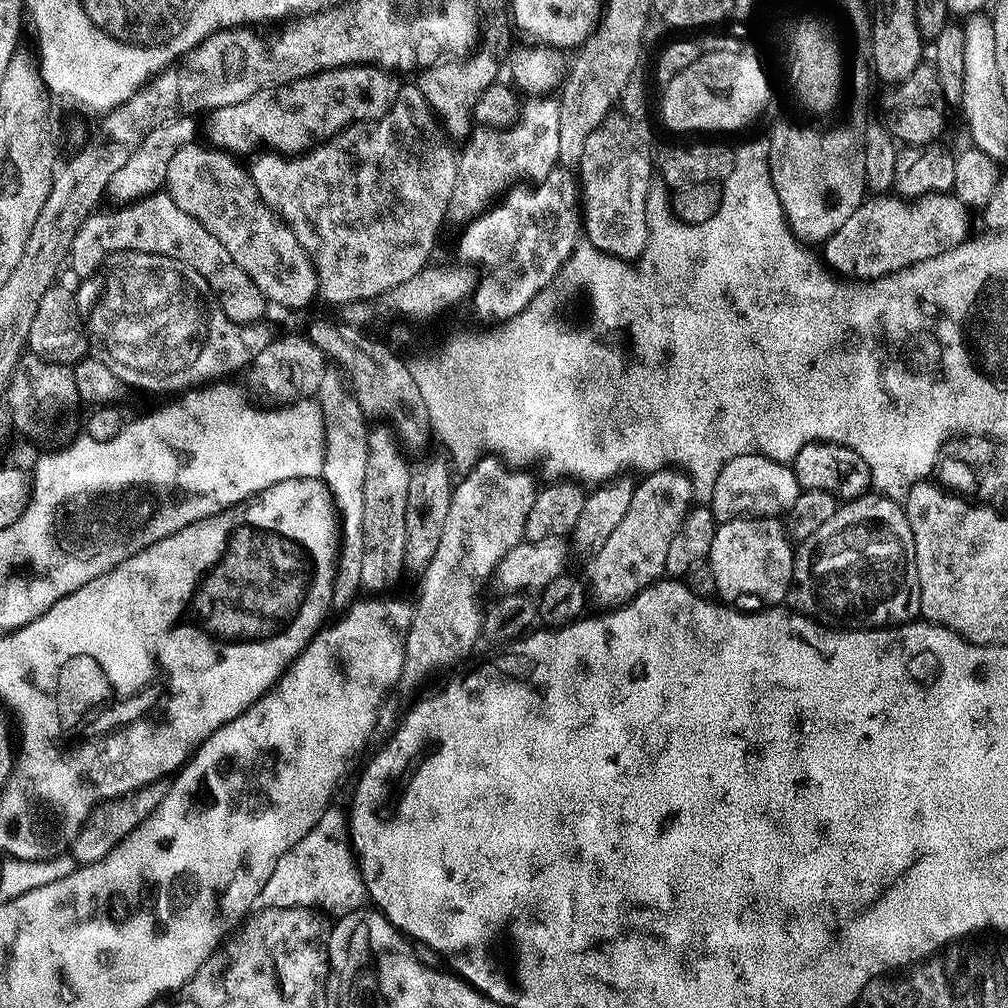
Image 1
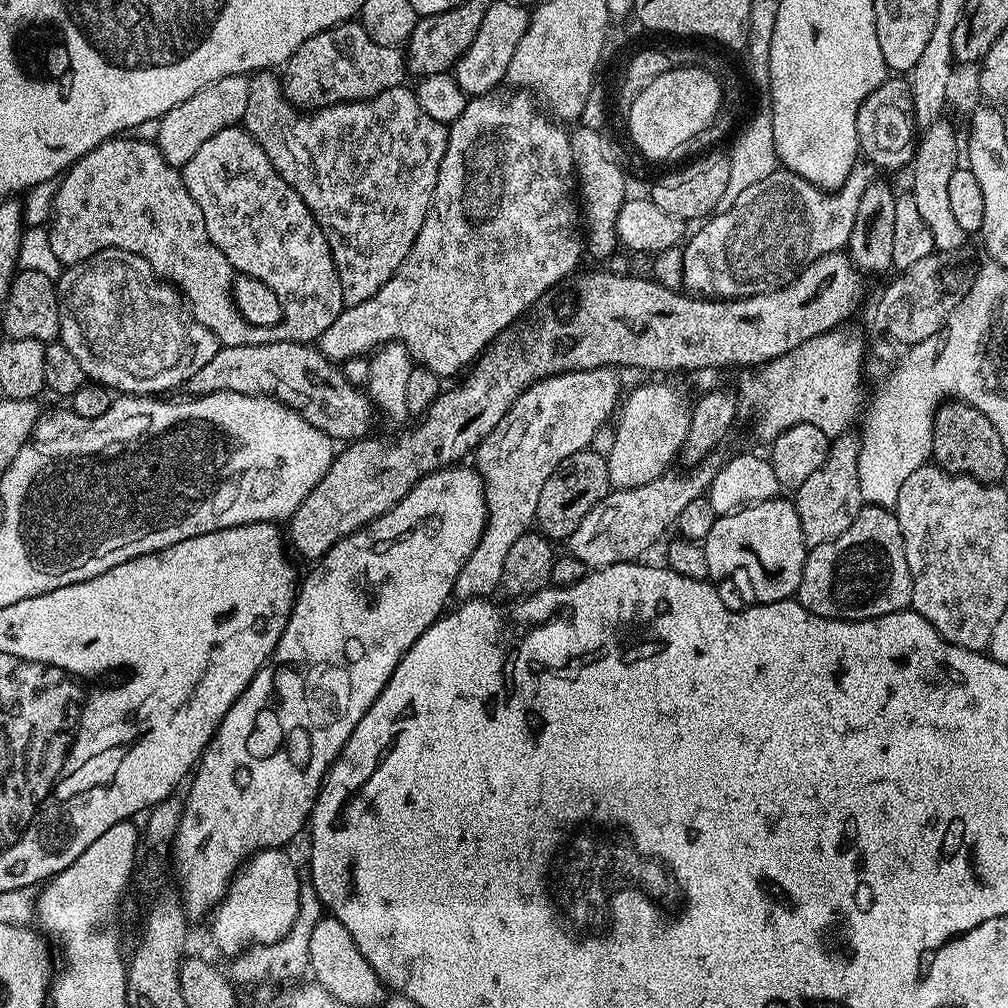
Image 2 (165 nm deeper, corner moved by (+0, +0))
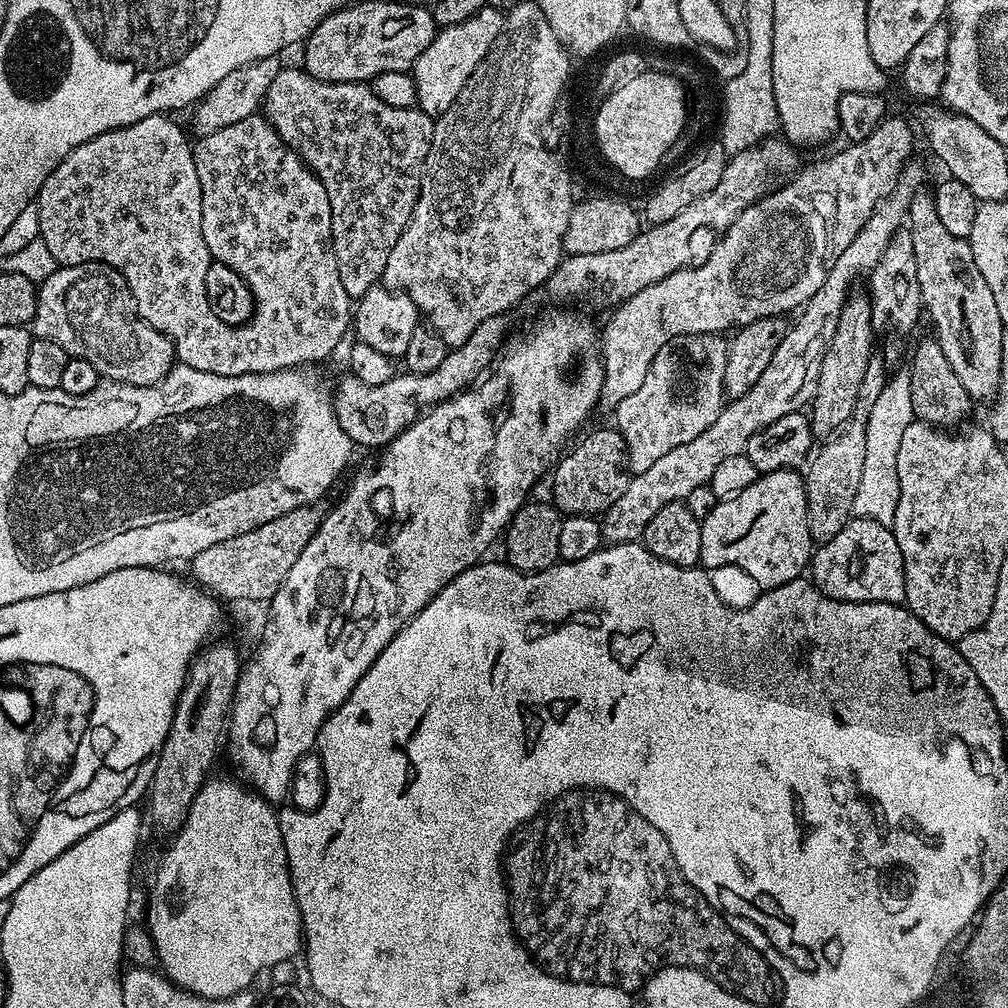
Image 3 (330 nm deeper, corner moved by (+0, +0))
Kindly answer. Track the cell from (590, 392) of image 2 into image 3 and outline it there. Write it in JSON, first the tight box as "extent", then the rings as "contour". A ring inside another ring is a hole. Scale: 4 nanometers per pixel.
{"extent":[599,115,912,410],"contour":[[[889,115],[874,130],[874,134],[870,134],[870,138],[849,143],[847,146],[849,148],[844,148],[841,152],[834,153],[829,160],[820,160],[817,164],[810,165],[809,168],[801,167],[787,182],[773,187],[769,191],[772,192],[769,196],[768,193],[761,195],[760,199],[753,202],[751,206],[743,208],[737,214],[736,221],[717,239],[720,241],[717,242],[716,249],[705,260],[703,257],[699,261],[698,266],[690,268],[677,267],[674,274],[664,276],[662,282],[654,282],[654,286],[646,286],[646,290],[638,290],[638,294],[631,296],[629,300],[624,301],[623,304],[613,311],[616,313],[609,318],[608,325],[602,328],[604,385],[600,391],[599,407],[601,409],[608,408],[608,410],[615,410],[622,402],[622,398],[630,398],[630,394],[634,394],[634,390],[638,390],[638,386],[642,386],[642,381],[646,379],[646,370],[650,370],[650,362],[654,362],[658,350],[662,350],[662,346],[666,346],[666,342],[670,342],[676,336],[692,338],[695,337],[695,332],[724,332],[727,328],[733,327],[732,329],[735,329],[737,326],[753,324],[755,320],[764,320],[768,316],[783,317],[785,314],[788,314],[784,312],[794,311],[793,313],[795,313],[797,310],[803,309],[809,298],[814,294],[818,294],[822,282],[826,282],[826,274],[830,274],[830,270],[837,258],[846,250],[846,246],[850,246],[850,242],[854,242],[854,238],[858,238],[862,226],[866,226],[870,214],[874,214],[874,210],[880,205],[881,200],[896,188],[896,181],[899,180],[901,172],[904,171],[906,165],[911,161],[908,159],[912,156],[912,128],[902,117]]]}

